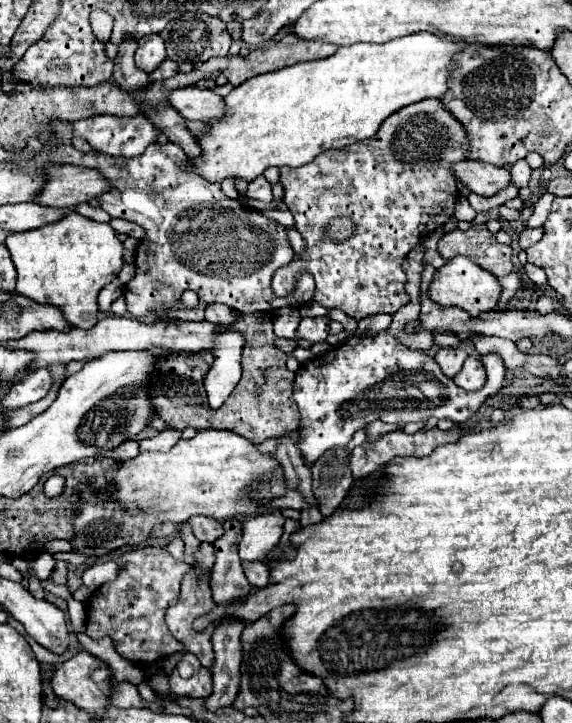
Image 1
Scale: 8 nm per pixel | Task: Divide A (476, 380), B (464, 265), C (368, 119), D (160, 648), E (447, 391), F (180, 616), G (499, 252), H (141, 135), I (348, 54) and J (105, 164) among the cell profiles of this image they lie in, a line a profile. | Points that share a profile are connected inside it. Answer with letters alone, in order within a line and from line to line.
A
B
C I
D
E
F
G
H
J

